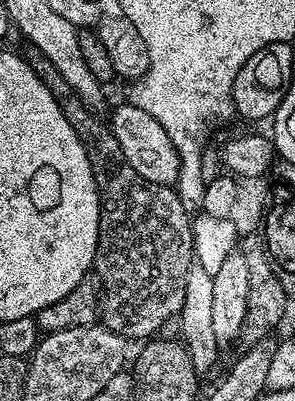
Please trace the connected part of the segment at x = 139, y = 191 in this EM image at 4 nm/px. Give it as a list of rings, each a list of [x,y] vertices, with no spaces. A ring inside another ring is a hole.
[[[30,47],[27,50],[24,53],[26,62],[32,67],[32,71],[36,71],[44,87],[52,91],[52,99],[60,103],[60,111],[64,111],[68,123],[72,123],[72,131],[76,131],[79,139],[86,142],[88,163],[96,179],[98,202],[102,210],[98,224],[98,246],[94,256],[93,272],[100,286],[100,323],[108,331],[120,335],[130,343],[153,338],[157,334],[154,332],[161,325],[168,324],[170,320],[173,322],[184,307],[188,271],[196,259],[191,214],[171,186],[152,183],[144,179],[144,175],[137,173],[124,159],[124,151],[120,151],[120,143],[116,143],[113,133],[109,128],[104,127],[103,122],[101,125],[94,118],[97,117],[95,112],[87,109],[80,95],[76,95],[76,91],[68,87],[64,75],[60,75],[60,71],[56,71],[56,67],[48,63],[48,59],[39,49]]]

